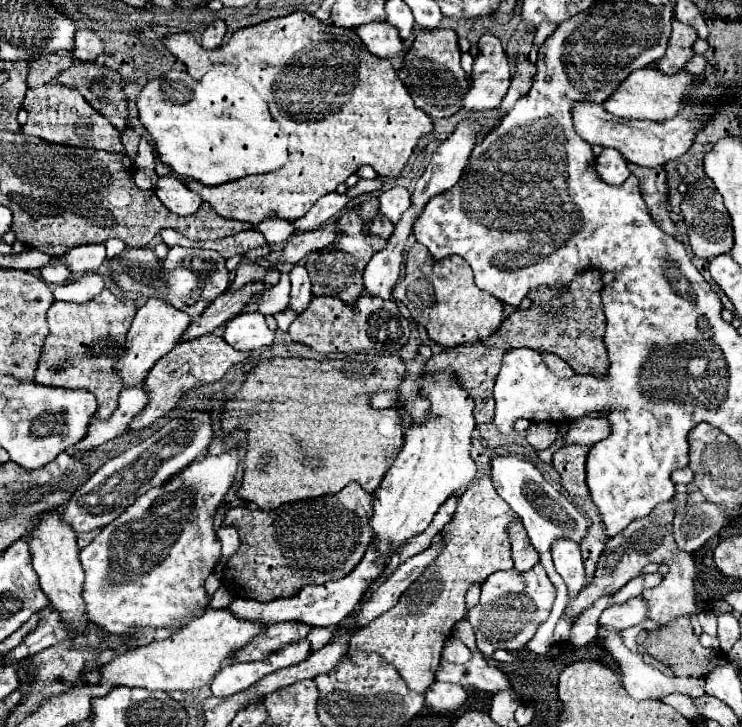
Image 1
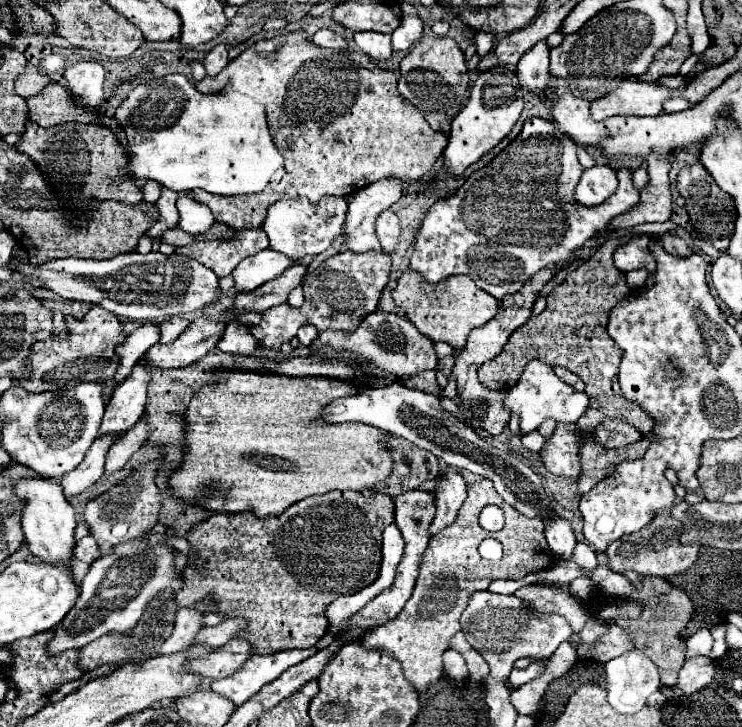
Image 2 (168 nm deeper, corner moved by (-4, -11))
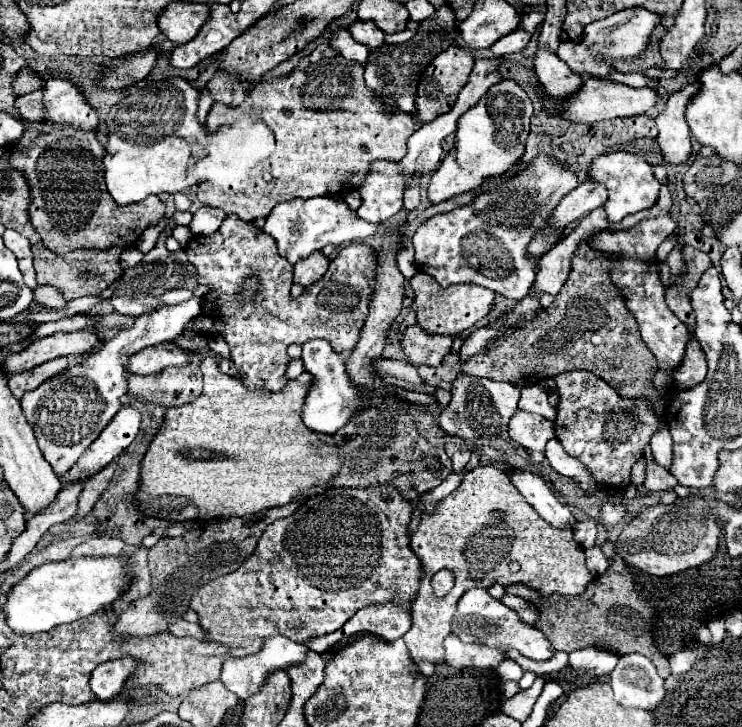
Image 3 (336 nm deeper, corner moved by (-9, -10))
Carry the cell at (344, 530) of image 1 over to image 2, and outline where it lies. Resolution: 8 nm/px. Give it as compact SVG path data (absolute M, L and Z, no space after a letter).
M329 491L329 493L323 493L323 495L307 497L307 499L291 505L279 517L267 517L267 519L259 519L253 513L215 513L209 521L195 525L189 533L189 543L191 543L193 551L199 555L197 563L199 563L201 569L187 565L187 581L189 583L183 591L179 591L175 601L179 603L179 607L201 607L199 601L205 595L211 595L213 607L203 607L203 609L219 611L225 617L247 619L249 627L239 637L247 639L255 647L257 655L269 655L269 653L279 653L279 651L287 651L287 649L313 647L327 633L327 621L323 619L323 607L327 603L331 603L331 599L337 599L339 595L351 595L351 591L359 591L359 587L363 587L363 585L371 583L371 579L375 579L375 571L379 571L379 539L381 539L381 533L385 531L385 527L391 525L391 523L393 523L393 501L391 501L391 497L381 495L381 493L355 493L355 491Z

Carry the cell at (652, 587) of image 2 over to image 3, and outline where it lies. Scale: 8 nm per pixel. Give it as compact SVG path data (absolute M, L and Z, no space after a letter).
M620 556L610 558L610 566L604 574L596 576L584 594L580 598L564 598L564 596L540 596L536 590L528 590L526 586L506 586L508 594L520 596L528 602L532 602L538 610L540 616L534 622L534 628L542 630L544 636L556 646L556 650L578 650L586 646L600 646L606 648L618 656L624 654L644 654L646 658L652 660L652 664L658 668L658 674L662 678L670 676L668 670L668 658L658 652L658 648L652 642L652 630L654 628L654 618L656 610L650 606L650 602L642 600L638 592L634 590L632 584L632 574L628 572L626 564L620 560Z

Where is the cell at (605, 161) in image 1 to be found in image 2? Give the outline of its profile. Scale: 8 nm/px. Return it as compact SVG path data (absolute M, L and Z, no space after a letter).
M595 165L583 171L581 181L575 189L575 199L583 205L599 205L609 195L613 195L617 187L617 171L613 171L609 165Z

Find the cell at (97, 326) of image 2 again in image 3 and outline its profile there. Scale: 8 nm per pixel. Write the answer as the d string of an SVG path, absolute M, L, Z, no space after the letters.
M78 354L78 356L64 356L64 358L56 358L52 362L44 362L32 370L26 370L26 372L18 372L18 374L12 374L12 378L8 380L8 386L12 390L12 394L20 400L24 396L24 392L30 392L30 390L36 390L48 376L56 376L60 374L64 368L68 368L68 364L76 364L84 358L84 354Z

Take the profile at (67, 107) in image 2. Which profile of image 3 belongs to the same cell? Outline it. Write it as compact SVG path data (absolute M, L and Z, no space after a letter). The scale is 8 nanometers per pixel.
M32 92L28 96L16 98L16 112L22 120L28 122L40 122L44 116L44 106L40 106L40 92Z

